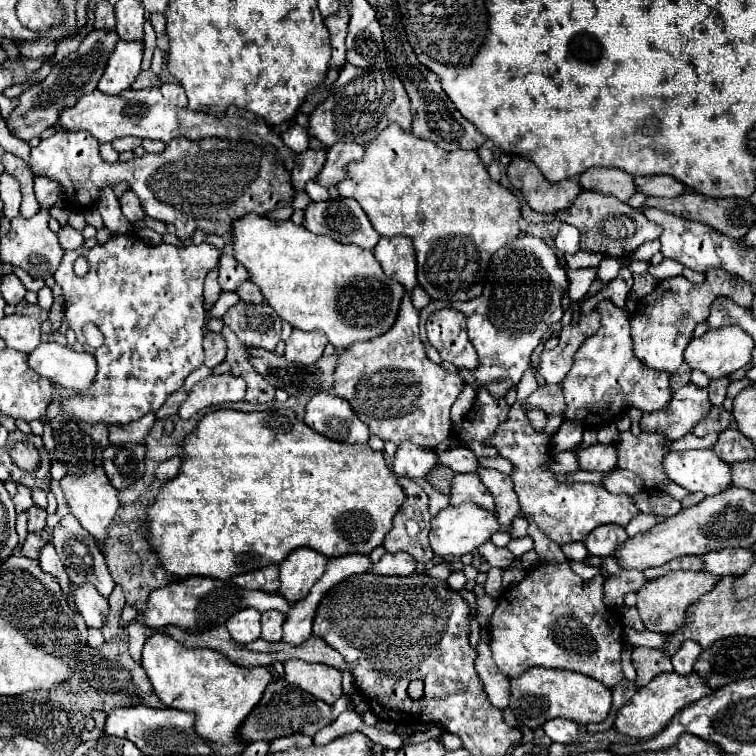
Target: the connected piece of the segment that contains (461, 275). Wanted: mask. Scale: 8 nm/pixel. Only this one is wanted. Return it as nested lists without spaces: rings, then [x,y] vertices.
[[[389,125],[387,131],[381,131],[381,135],[377,135],[377,139],[367,145],[365,159],[359,161],[359,163],[349,163],[347,171],[349,171],[349,177],[337,185],[339,195],[341,197],[353,197],[363,207],[363,211],[367,213],[371,225],[375,227],[375,231],[379,235],[383,235],[383,237],[395,237],[395,235],[411,233],[409,239],[413,241],[413,247],[415,247],[415,253],[417,253],[417,279],[419,279],[419,285],[429,293],[431,299],[441,299],[441,301],[447,301],[447,303],[477,299],[483,293],[485,271],[489,267],[489,259],[493,257],[493,253],[497,249],[505,247],[505,243],[511,243],[521,233],[521,229],[519,229],[519,219],[521,219],[519,199],[515,197],[515,193],[511,193],[509,189],[505,189],[501,183],[491,181],[491,177],[487,173],[487,167],[479,159],[477,151],[451,151],[451,153],[447,153],[447,151],[441,151],[441,147],[437,147],[435,143],[429,143],[425,139],[419,139],[419,137],[415,137],[415,135],[399,129],[397,125]]]

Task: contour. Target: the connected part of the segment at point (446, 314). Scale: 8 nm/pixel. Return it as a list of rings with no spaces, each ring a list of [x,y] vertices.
[[[451,307],[435,311],[427,321],[429,343],[439,351],[441,359],[461,369],[477,367],[477,351],[467,339],[465,315]]]

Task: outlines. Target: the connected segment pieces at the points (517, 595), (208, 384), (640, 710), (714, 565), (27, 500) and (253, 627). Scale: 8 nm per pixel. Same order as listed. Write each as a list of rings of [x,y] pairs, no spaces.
[[[541,563],[519,585],[505,589],[491,617],[489,647],[497,669],[507,677],[519,677],[531,667],[569,669],[615,687],[625,681],[621,667],[623,621],[603,603],[605,577],[595,575],[587,587],[571,569],[571,563]]]
[[[231,373],[209,375],[191,389],[187,401],[179,407],[179,417],[191,419],[195,413],[211,405],[229,403],[229,401],[237,403],[243,401],[243,397],[245,397],[245,381],[241,377],[235,377]]]
[[[675,671],[661,673],[647,687],[639,687],[635,697],[619,709],[617,719],[615,719],[615,729],[635,739],[651,739],[653,735],[661,733],[669,725],[669,719],[677,711],[681,711],[683,707],[711,693],[713,689],[697,673],[689,673],[689,675],[677,675]]]
[[[725,549],[725,551],[711,551],[703,555],[705,571],[725,577],[725,575],[743,575],[749,565],[753,565],[753,551],[751,549]]]
[[[16,483],[17,494],[12,498],[15,504],[15,509],[17,515],[28,510],[33,506],[33,501],[31,497],[31,490],[23,486],[20,483]]]
[[[241,609],[239,613],[231,615],[227,619],[227,631],[229,635],[241,643],[241,645],[249,645],[253,643],[257,637],[259,637],[259,619],[261,619],[261,613],[257,609]]]

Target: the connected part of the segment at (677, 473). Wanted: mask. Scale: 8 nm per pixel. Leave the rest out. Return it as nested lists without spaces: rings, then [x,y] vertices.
[[[713,449],[667,453],[663,459],[667,477],[691,493],[717,495],[731,485],[729,463]]]

